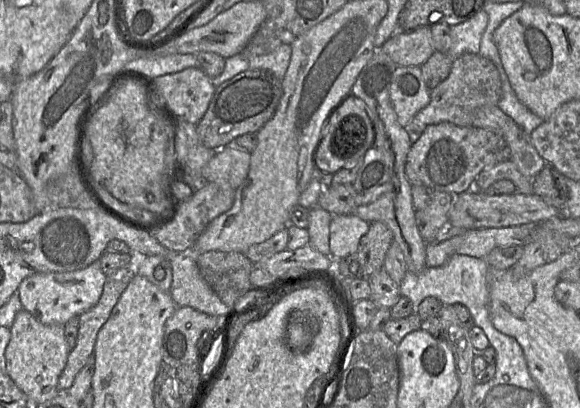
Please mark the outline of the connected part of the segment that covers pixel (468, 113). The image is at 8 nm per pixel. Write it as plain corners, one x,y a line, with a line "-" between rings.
463,54
454,58
448,77
430,90
429,104
414,116
405,129
421,134
427,126
442,122
472,126
475,112
483,106
497,106
501,94
501,79
496,66
478,54

